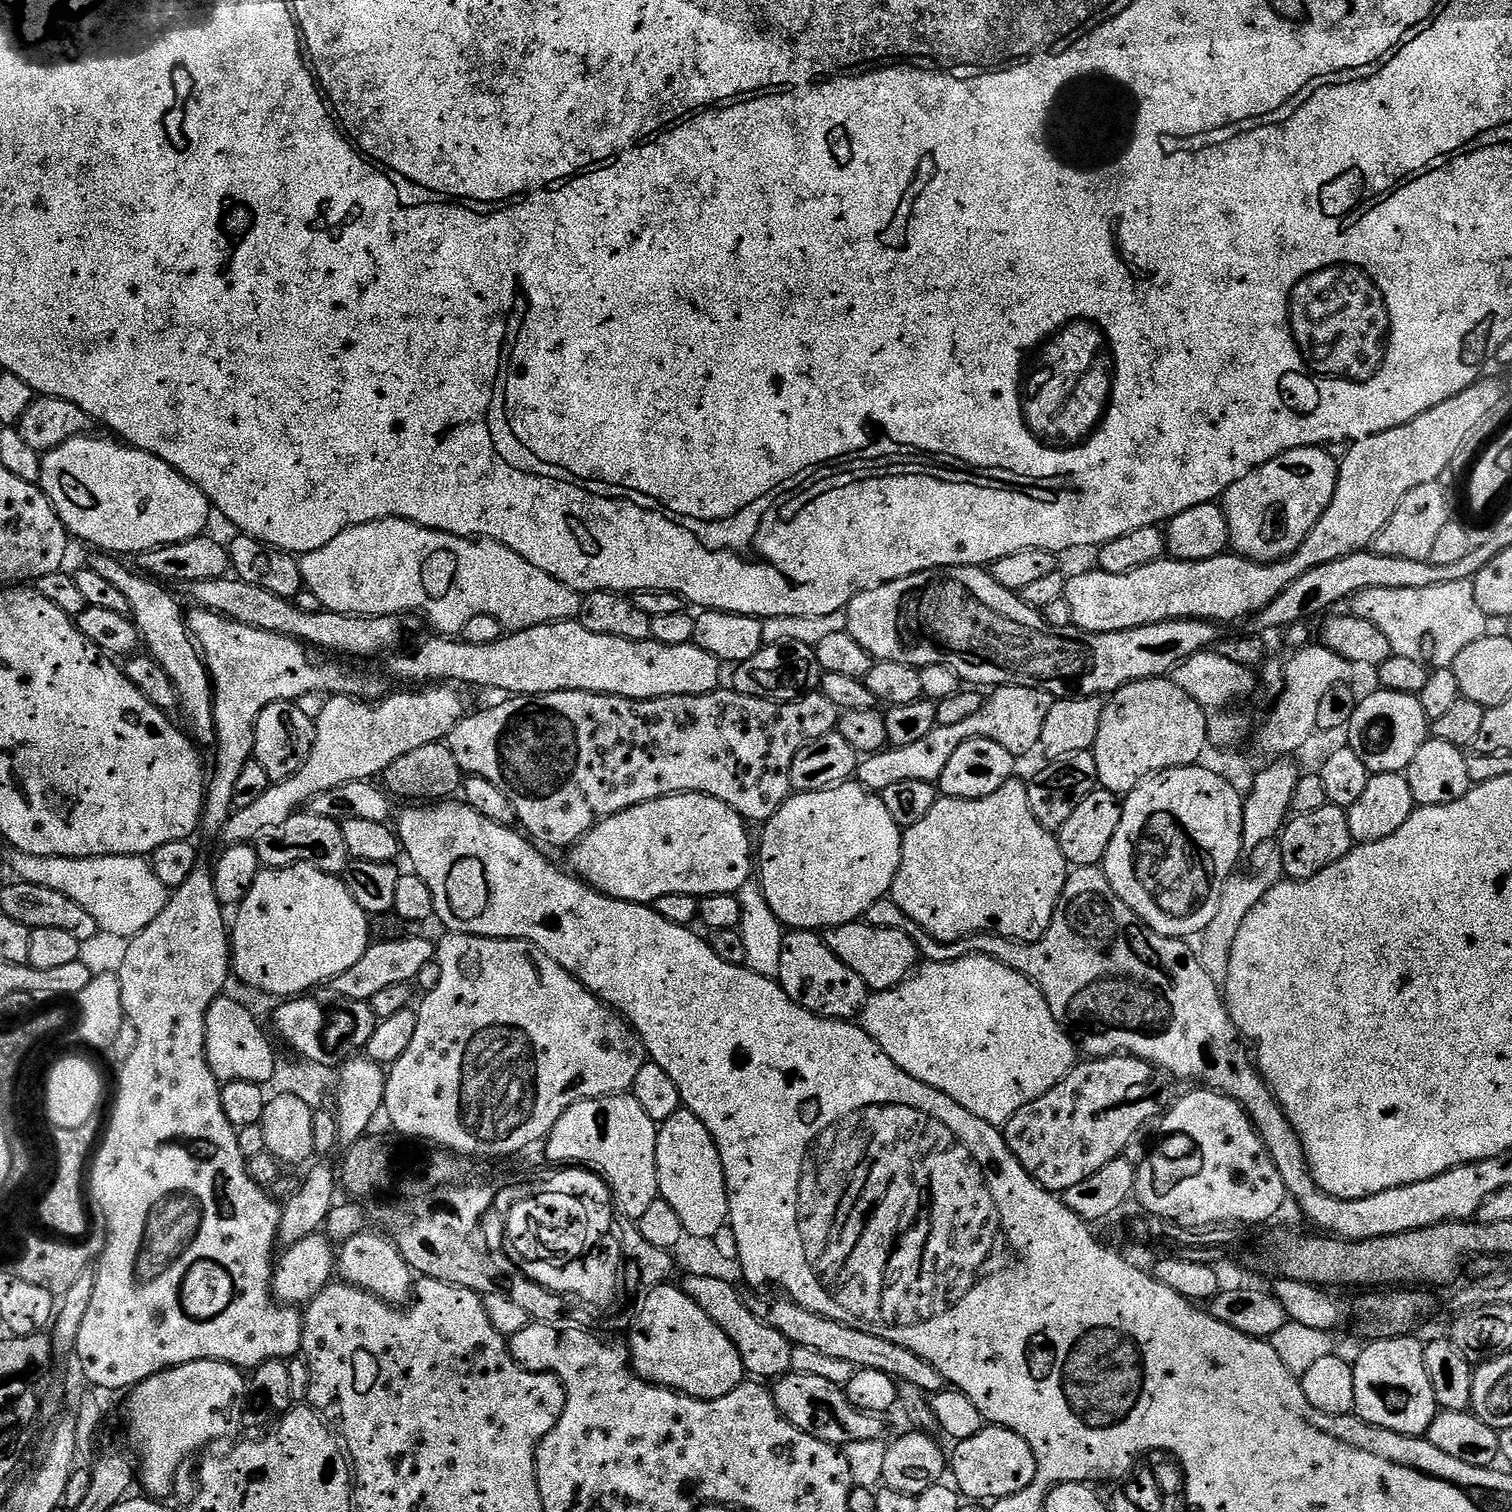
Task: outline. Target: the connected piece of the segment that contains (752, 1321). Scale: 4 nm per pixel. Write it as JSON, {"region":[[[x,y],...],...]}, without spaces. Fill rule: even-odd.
{"region":[[[692,1274],[685,1275],[683,1278],[685,1280],[680,1284],[681,1291],[687,1294],[720,1327],[722,1334],[726,1334],[730,1342],[734,1342],[744,1363],[744,1371],[749,1377],[772,1382],[793,1371],[791,1354],[794,1345],[777,1328],[769,1326],[767,1319],[760,1317],[759,1320],[748,1309],[747,1302],[740,1297],[741,1289],[737,1285],[723,1282],[720,1278]]]}

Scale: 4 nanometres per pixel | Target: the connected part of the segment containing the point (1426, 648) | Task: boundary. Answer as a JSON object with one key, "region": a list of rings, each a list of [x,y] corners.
{"region":[[[1471,580],[1446,582],[1414,590],[1366,590],[1359,593],[1358,615],[1363,620],[1385,622],[1386,638],[1394,656],[1414,658],[1425,666],[1447,668],[1454,663],[1456,656],[1475,640],[1481,640],[1489,631],[1489,617],[1478,610],[1474,602],[1474,586]]]}

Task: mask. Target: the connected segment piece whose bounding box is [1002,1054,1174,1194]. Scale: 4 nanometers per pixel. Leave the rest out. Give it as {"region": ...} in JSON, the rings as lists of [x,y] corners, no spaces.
{"region":[[[1121,1054],[1119,1056],[1092,1058],[1087,1062],[1089,1064],[1084,1064],[1084,1062],[1077,1063],[1076,1067],[1069,1072],[1068,1077],[1062,1082],[1058,1082],[1046,1094],[1042,1094],[1042,1098],[1038,1098],[1026,1106],[1022,1106],[1022,1110],[1018,1110],[1009,1118],[1008,1123],[1003,1125],[1002,1128],[1004,1139],[1008,1141],[1010,1150],[1018,1158],[1018,1162],[1022,1162],[1022,1166],[1032,1175],[1032,1179],[1038,1181],[1047,1192],[1062,1194],[1066,1190],[1070,1190],[1070,1186],[1078,1186],[1078,1182],[1086,1182],[1086,1178],[1090,1178],[1090,1174],[1102,1170],[1102,1166],[1106,1166],[1112,1160],[1121,1159],[1121,1157],[1125,1155],[1124,1147],[1139,1134],[1140,1127],[1142,1127],[1147,1120],[1154,1119],[1153,1121],[1155,1121],[1174,1100],[1172,1088],[1168,1085],[1168,1083],[1170,1083],[1169,1077],[1161,1072],[1160,1069],[1153,1068],[1151,1064],[1138,1059],[1136,1056]]]}

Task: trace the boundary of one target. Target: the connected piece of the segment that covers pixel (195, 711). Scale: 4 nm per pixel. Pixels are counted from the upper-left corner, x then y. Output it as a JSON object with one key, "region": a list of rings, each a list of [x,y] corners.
{"region":[[[96,554],[96,557],[90,561],[90,567],[94,574],[102,574],[106,582],[114,582],[114,586],[118,586],[118,590],[122,590],[122,594],[126,594],[126,598],[132,601],[130,615],[136,621],[139,639],[143,643],[144,640],[148,643],[147,651],[152,659],[163,666],[164,672],[176,685],[183,711],[188,711],[188,720],[192,723],[191,735],[201,745],[202,743],[208,746],[215,745],[216,723],[212,713],[214,693],[210,687],[208,669],[204,667],[203,659],[187,627],[180,626],[177,632],[168,632],[167,626],[164,625],[174,623],[180,616],[180,608],[176,605],[175,598],[164,589],[167,587],[163,583],[152,578],[145,578],[143,575],[135,576],[120,560],[123,559],[112,554]]]}

